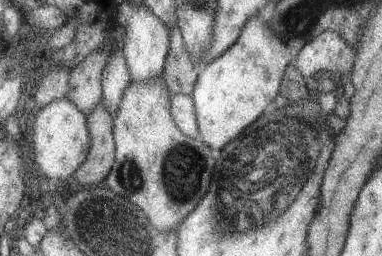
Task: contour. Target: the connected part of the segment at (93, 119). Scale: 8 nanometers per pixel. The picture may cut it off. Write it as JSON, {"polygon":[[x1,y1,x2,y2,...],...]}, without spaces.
{"polygon":[[102,100,87,116,91,134,91,145,86,160,73,174,82,186,104,183,109,168,115,161,115,140,113,135,113,114]]}

